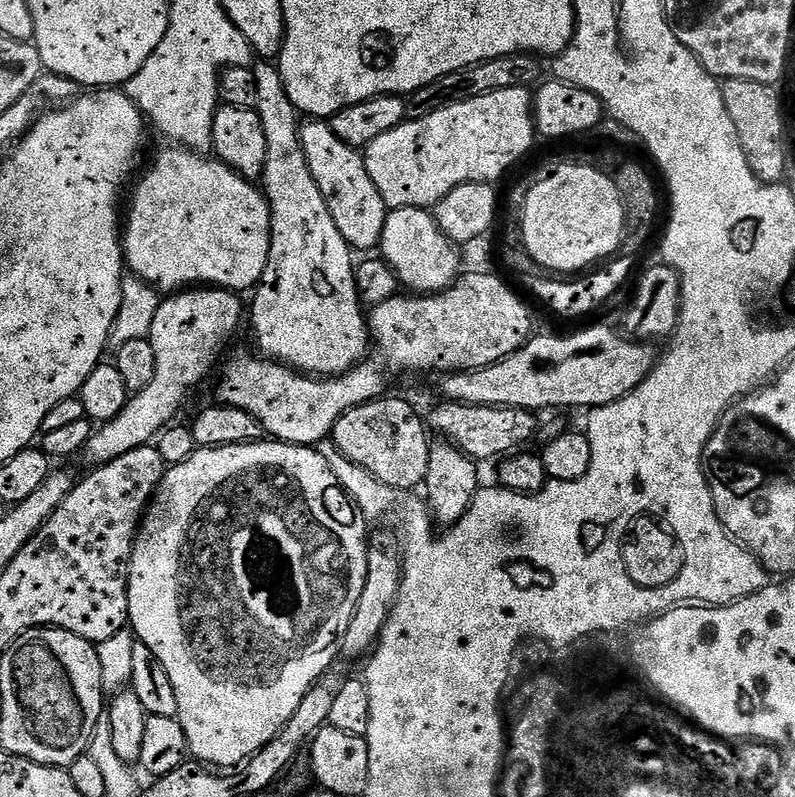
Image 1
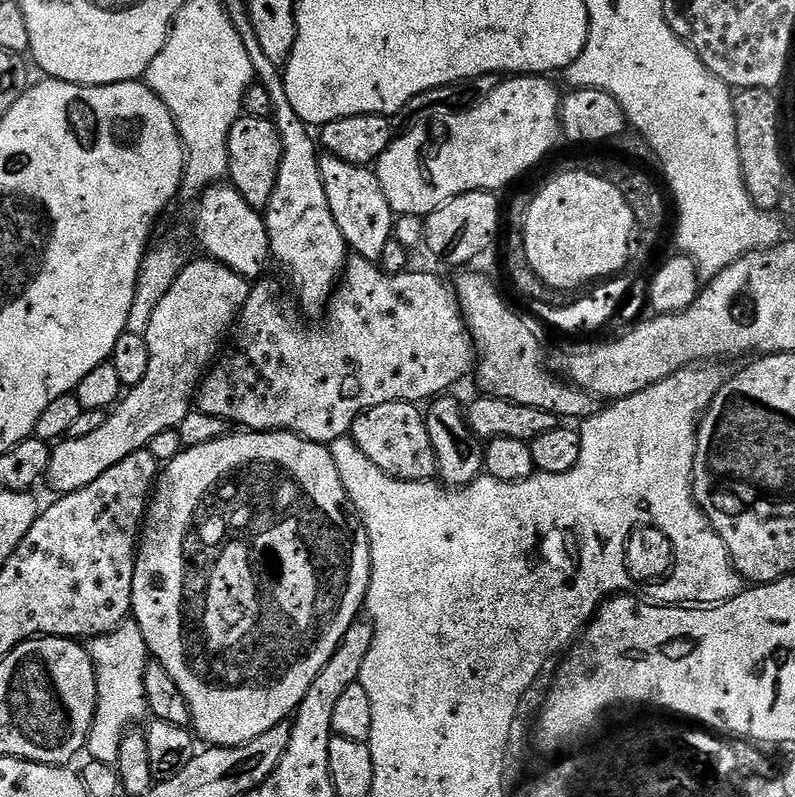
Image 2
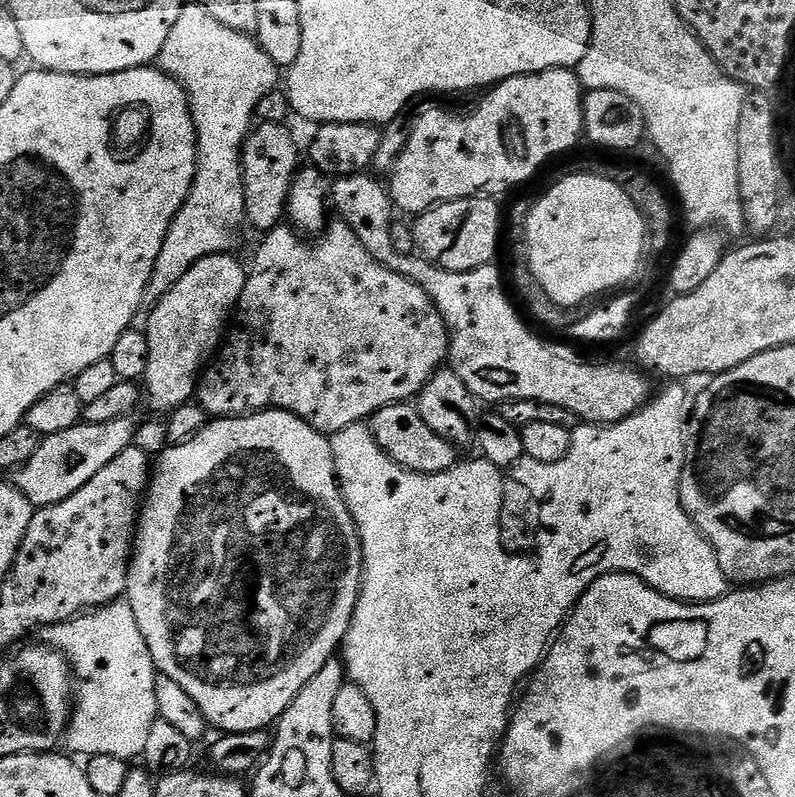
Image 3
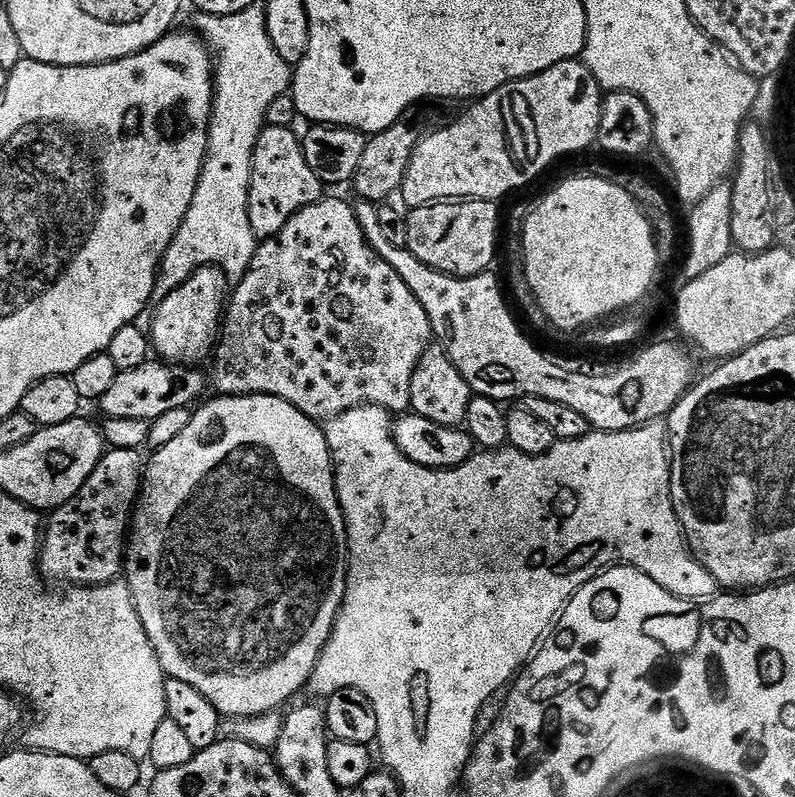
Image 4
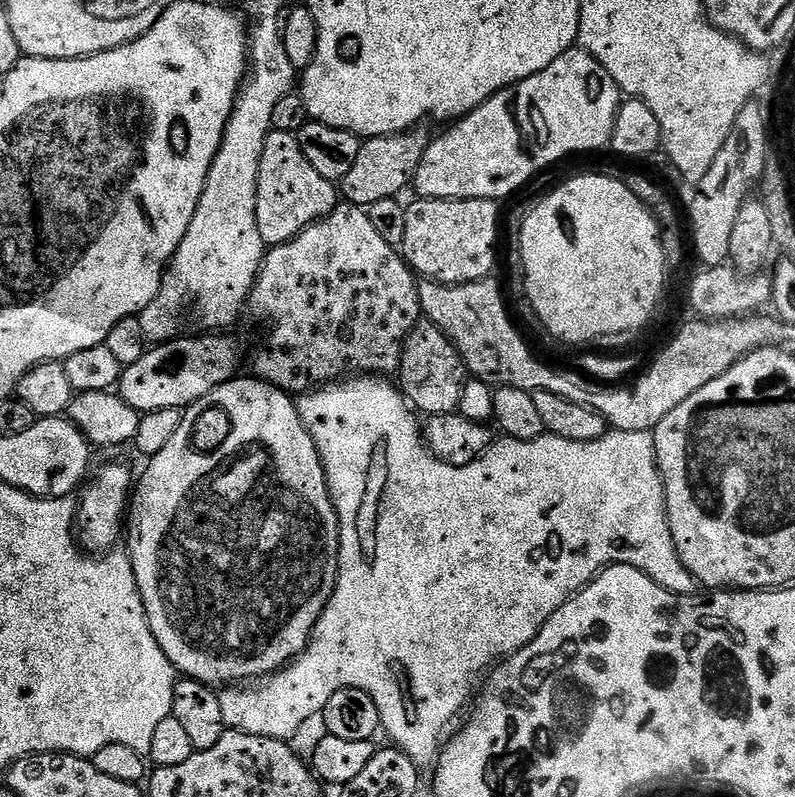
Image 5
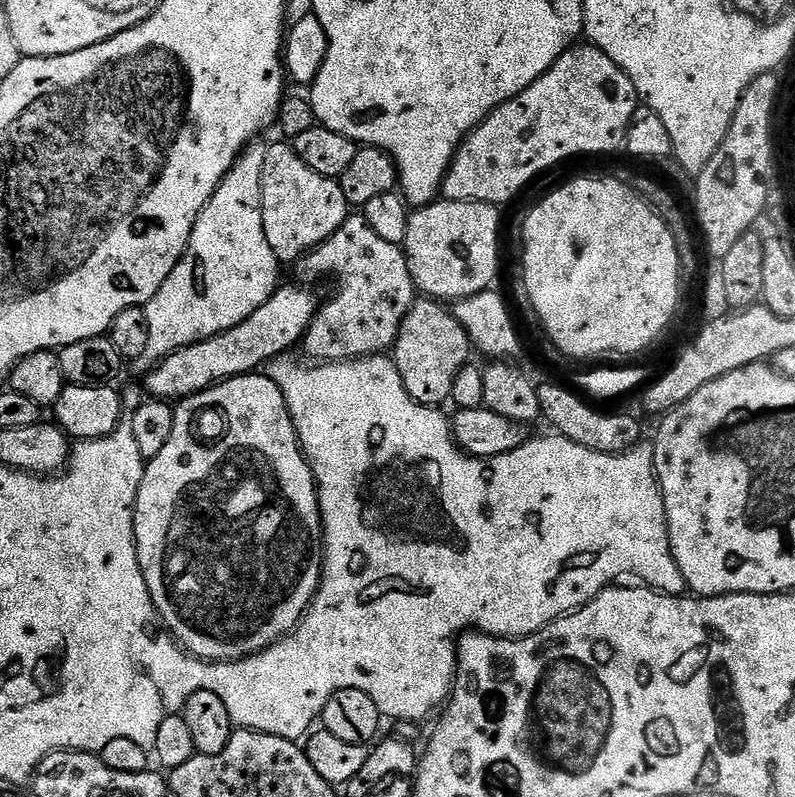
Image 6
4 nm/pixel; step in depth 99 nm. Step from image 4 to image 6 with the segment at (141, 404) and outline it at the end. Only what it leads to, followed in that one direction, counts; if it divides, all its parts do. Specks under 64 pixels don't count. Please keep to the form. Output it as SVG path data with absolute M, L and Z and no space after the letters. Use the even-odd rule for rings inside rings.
M286 284L277 287L276 293L262 302L262 306L258 306L258 310L254 310L254 314L250 314L250 318L246 318L238 326L208 340L180 348L157 363L143 377L146 392L148 387L147 395L158 400L179 402L219 381L255 373L277 356L292 350L288 348L295 344L297 347L307 334L312 319L316 317L318 299L310 289L303 288L300 284Z

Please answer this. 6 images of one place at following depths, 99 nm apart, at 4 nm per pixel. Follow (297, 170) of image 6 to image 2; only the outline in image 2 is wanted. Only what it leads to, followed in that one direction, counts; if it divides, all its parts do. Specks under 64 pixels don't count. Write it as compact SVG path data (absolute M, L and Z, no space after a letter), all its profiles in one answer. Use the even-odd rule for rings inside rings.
M240 115L234 122L234 126L228 135L228 174L227 179L230 181L231 187L238 190L238 194L242 194L242 198L246 198L246 202L250 202L250 206L257 210L267 208L270 202L270 194L274 194L274 182L278 182L278 166L282 162L282 138L278 134L275 123L269 118L254 118L253 116Z

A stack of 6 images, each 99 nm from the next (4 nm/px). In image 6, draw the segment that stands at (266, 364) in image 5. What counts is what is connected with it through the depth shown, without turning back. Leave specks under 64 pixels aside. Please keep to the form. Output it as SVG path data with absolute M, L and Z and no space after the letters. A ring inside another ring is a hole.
M352 214L349 215L348 220L346 222L342 222L342 226L338 226L338 230L334 230L334 234L330 234L330 238L326 238L326 242L322 242L318 247L312 249L311 252L308 253L307 256L303 257L302 265L304 264L304 272L308 276L333 276L336 279L336 293L333 294L332 297L329 298L328 301L321 303L319 307L316 309L316 317L312 319L312 324L308 327L308 332L304 336L302 341L302 348L305 348L306 351L309 352L310 355L313 356L313 361L316 362L339 362L341 360L358 360L361 356L379 356L381 354L387 353L389 349L391 349L392 345L396 343L396 335L398 334L398 330L404 319L406 318L406 314L410 310L410 306L414 301L418 299L418 289L414 281L412 281L412 275L410 274L410 266L406 262L406 258L404 257L404 250L401 245L391 244L390 242L385 242L382 238L378 238L378 233L374 231L372 227L370 227L370 222L366 222L366 218L362 214Z

